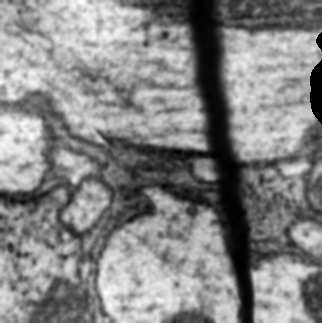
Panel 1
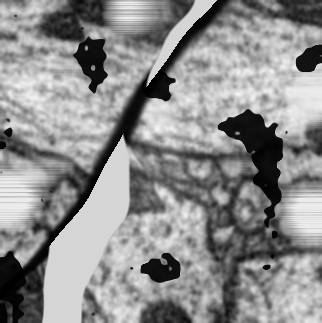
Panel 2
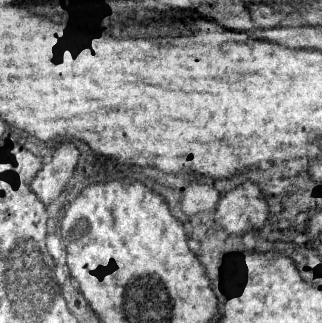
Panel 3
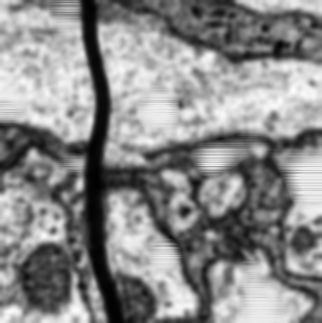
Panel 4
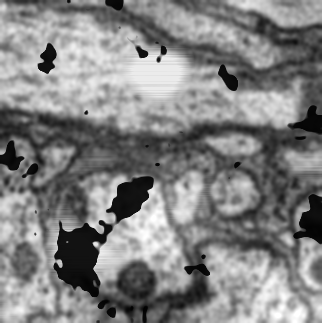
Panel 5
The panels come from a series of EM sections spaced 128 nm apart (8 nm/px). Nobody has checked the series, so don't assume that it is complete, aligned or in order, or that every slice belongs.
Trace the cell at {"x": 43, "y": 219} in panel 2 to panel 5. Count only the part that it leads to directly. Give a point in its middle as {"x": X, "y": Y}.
{"x": 55, "y": 158}

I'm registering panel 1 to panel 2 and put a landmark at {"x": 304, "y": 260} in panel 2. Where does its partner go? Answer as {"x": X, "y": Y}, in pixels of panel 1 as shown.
{"x": 272, "y": 265}

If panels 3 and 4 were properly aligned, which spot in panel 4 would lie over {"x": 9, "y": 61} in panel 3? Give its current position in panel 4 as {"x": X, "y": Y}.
{"x": 32, "y": 68}

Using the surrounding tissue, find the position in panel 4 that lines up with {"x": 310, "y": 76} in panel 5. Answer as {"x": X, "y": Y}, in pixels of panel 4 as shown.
{"x": 292, "y": 68}

